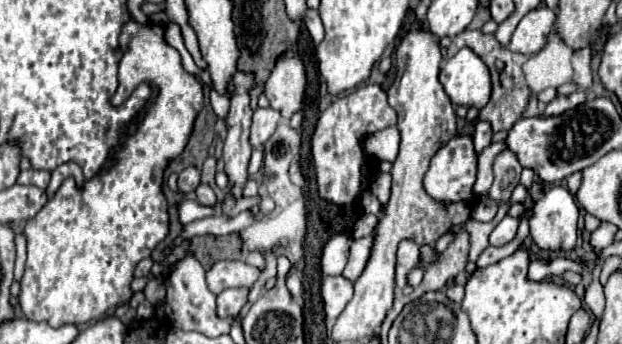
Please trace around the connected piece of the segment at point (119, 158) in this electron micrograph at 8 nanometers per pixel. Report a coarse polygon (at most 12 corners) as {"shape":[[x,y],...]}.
{"shape":[[166,26],[120,34],[112,166],[24,224],[20,308],[82,326],[168,236],[164,170],[204,106]]}

